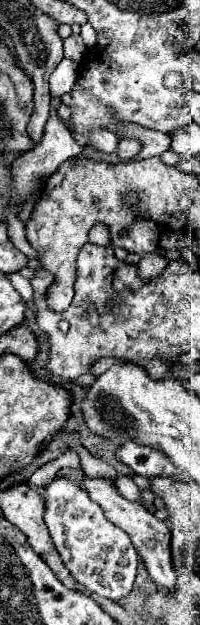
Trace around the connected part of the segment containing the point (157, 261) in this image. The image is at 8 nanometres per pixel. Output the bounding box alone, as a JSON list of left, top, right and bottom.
[137,254,169,280]

